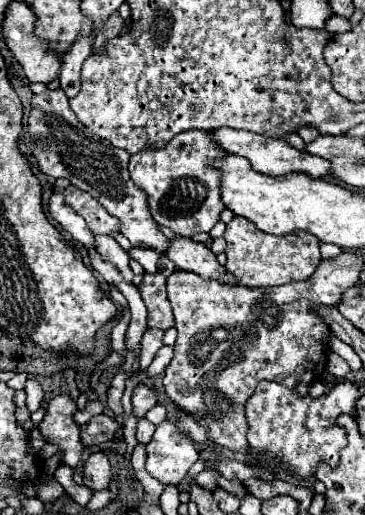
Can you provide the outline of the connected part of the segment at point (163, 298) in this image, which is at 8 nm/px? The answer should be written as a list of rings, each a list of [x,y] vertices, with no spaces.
[[[145,274],[143,282],[139,284],[139,292],[143,296],[143,302],[149,310],[149,328],[161,328],[167,330],[175,326],[171,304],[167,302],[167,290],[165,290],[165,276],[161,274]]]

